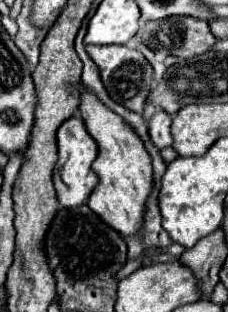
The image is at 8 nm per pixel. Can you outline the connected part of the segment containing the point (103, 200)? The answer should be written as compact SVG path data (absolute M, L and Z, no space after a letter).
M83 83L77 85L79 93L79 113L83 117L85 129L99 145L99 155L93 161L93 171L99 177L97 187L93 189L87 205L113 229L117 229L123 237L141 229L143 211L147 195L153 187L153 169L151 155L145 149L143 139L137 131L115 111L105 107L101 99L87 89Z

